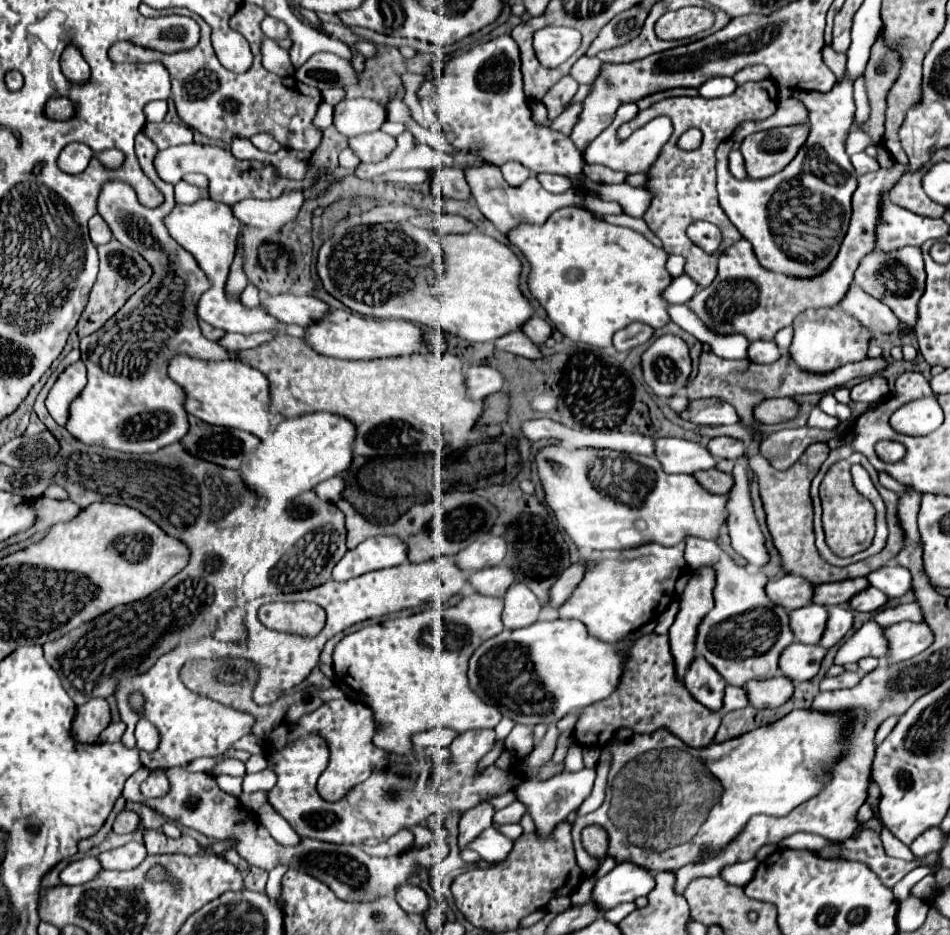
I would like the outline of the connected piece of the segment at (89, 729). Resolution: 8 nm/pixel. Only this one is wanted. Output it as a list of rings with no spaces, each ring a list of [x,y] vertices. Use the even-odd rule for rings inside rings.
[[[92,698],[84,706],[76,708],[76,718],[72,724],[74,740],[82,744],[96,742],[98,734],[110,722],[110,708],[104,698]]]

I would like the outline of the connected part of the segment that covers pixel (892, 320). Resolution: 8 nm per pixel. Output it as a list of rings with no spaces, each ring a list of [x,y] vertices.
[[[850,286],[848,294],[844,296],[844,300],[840,302],[842,310],[848,312],[852,318],[860,320],[862,326],[866,326],[868,330],[872,330],[874,334],[892,334],[892,332],[900,332],[900,334],[910,334],[912,328],[900,320],[896,320],[894,312],[886,306],[880,304],[876,298],[864,294],[858,286]]]

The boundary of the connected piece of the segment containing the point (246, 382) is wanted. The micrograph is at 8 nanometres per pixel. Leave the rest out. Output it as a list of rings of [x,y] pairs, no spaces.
[[[176,354],[168,364],[168,376],[182,386],[186,398],[184,408],[188,414],[220,426],[232,426],[246,432],[252,432],[258,438],[268,434],[268,426],[274,426],[274,416],[266,410],[270,392],[268,380],[256,368],[234,360],[218,360],[208,362],[200,358],[192,358],[188,354]]]

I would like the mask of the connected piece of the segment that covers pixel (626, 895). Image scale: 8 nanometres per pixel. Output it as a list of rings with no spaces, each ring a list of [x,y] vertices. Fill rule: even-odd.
[[[620,862],[614,866],[614,870],[596,880],[592,898],[598,906],[608,910],[616,904],[634,902],[640,896],[648,896],[654,886],[656,880],[650,870],[632,862]]]

